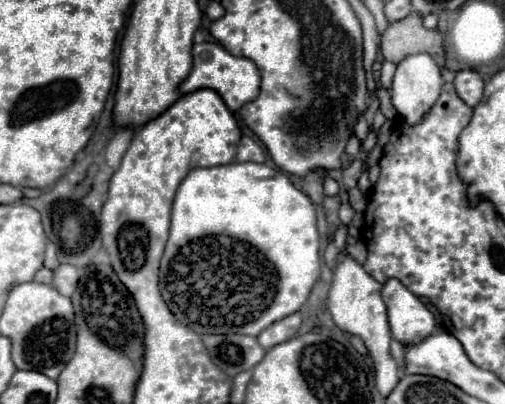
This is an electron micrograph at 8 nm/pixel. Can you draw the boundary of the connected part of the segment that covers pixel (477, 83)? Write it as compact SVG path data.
M459 70L455 74L455 90L459 94L459 98L469 104L469 106L477 106L481 96L483 96L483 78L475 72L475 70Z

